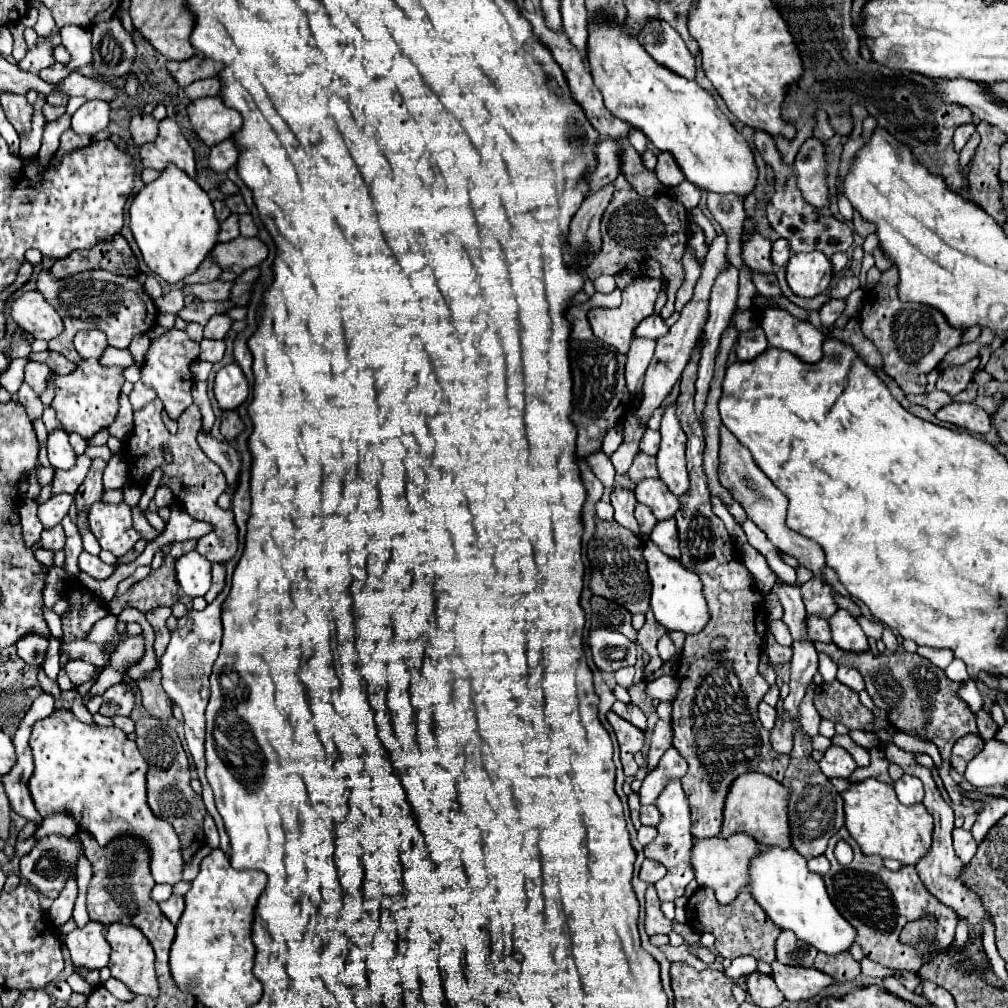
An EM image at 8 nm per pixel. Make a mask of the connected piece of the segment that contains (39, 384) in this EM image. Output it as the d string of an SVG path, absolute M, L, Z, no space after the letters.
M32 361L26 365L24 372L26 382L36 382L36 394L39 396L46 389L46 381L50 375L48 365L43 362Z

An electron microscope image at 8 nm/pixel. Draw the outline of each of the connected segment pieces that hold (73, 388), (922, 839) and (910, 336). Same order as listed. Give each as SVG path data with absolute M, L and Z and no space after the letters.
M90 329L74 335L74 347L80 353L82 361L77 363L76 369L64 376L54 375L56 395L52 407L56 409L56 419L64 425L68 433L78 433L84 439L90 439L100 429L106 429L116 413L118 413L118 395L120 387L124 385L124 377L114 377L114 367L102 367L98 363L104 347L106 335L100 329Z
M874 777L850 783L842 793L846 829L866 855L898 859L902 865L916 865L926 855L932 841L932 815L924 805L902 805L890 783Z
M890 267L882 273L878 285L870 289L864 297L864 305L860 311L860 325L864 337L868 337L884 361L884 371L900 385L900 389L908 393L924 393L926 391L926 375L944 359L948 351L960 345L962 329L952 329L948 321L932 307L920 303L904 303L896 293L898 271Z

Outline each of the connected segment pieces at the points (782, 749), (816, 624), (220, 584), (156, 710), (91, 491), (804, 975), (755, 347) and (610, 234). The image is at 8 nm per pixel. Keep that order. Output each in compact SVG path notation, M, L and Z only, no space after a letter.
M784 717L784 727L782 729L772 729L770 741L774 745L774 749L778 753L790 753L792 751L792 735L794 735L796 727L788 721L788 717Z
M808 617L808 633L812 641L822 641L822 643L832 643L832 633L830 633L830 623L822 617Z
M212 565L212 587L204 597L208 603L212 603L214 597L224 589L224 579L226 579L226 567L224 565Z
M156 669L150 675L146 675L144 679L140 679L138 687L140 687L146 711L152 717L158 717L162 721L170 721L172 719L172 701L168 699L168 695L164 693L164 689L160 685L160 671Z
M102 459L92 461L84 483L76 491L76 509L78 511L88 513L90 505L100 501L100 495L104 491L104 487L102 487L102 471L104 471L104 467L106 467L106 461L102 461Z
M772 961L772 979L788 1001L802 1001L832 983L832 977L814 967L794 967Z
M754 327L754 329L744 331L744 333L738 335L736 353L738 353L740 361L750 361L766 349L768 349L768 341L766 341L766 335L762 333L760 327Z
M626 177L616 179L616 193L608 209L604 211L602 223L600 223L600 233L602 233L602 245L594 253L594 259L590 261L586 275L588 279L596 281L598 275L618 275L624 271L624 267L630 261L648 261L654 259L660 263L662 275L668 279L668 301L662 307L660 317L668 319L674 313L674 297L676 291L680 289L684 281L684 271L682 271L682 253L686 247L686 229L690 221L686 221L686 211L684 207L672 197L640 197L630 189L630 183Z

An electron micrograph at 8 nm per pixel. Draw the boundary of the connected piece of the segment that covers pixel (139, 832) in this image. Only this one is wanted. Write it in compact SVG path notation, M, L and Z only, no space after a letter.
M54 709L50 717L38 719L34 723L32 735L30 735L30 747L34 757L34 773L28 785L30 785L32 801L42 817L50 817L56 813L70 815L80 831L86 831L92 837L96 837L98 845L106 845L118 837L132 835L148 847L150 871L156 883L176 885L180 881L180 873L184 865L184 859L180 853L180 841L174 829L166 825L166 821L158 821L158 817L150 813L150 807L146 805L148 765L140 755L136 743L128 739L128 735L122 729L88 725L88 723L82 723L70 709Z

